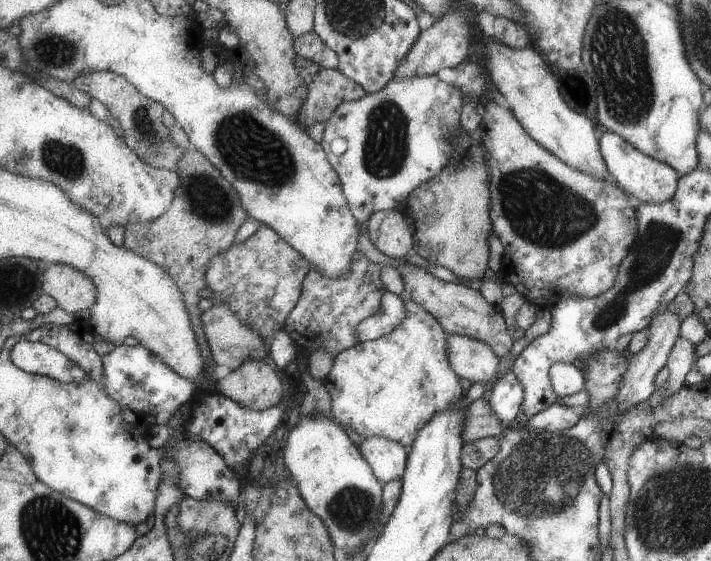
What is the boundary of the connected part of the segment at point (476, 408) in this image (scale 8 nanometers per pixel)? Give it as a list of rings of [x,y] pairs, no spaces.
[[[482,397],[473,400],[465,407],[464,414],[463,445],[483,437],[499,438],[507,428],[492,411],[490,403]]]

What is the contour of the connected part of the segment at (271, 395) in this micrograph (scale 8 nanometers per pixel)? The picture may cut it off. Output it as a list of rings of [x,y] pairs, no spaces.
[[[247,359],[220,380],[214,388],[220,395],[230,398],[252,411],[262,411],[281,400],[283,388],[275,370],[261,361]]]

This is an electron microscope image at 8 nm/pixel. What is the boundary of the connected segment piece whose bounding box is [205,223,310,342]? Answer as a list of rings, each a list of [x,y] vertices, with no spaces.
[[[261,223],[250,237],[212,256],[206,266],[205,287],[211,291],[209,299],[213,304],[225,303],[242,323],[269,342],[297,304],[309,266],[309,262],[289,246],[278,231]]]

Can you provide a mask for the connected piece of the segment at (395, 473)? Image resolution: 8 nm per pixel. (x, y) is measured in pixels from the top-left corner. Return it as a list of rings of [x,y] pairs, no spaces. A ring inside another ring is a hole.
[[[370,436],[359,442],[362,457],[370,463],[376,478],[384,484],[391,479],[400,479],[406,466],[409,450],[398,442],[378,436]]]

